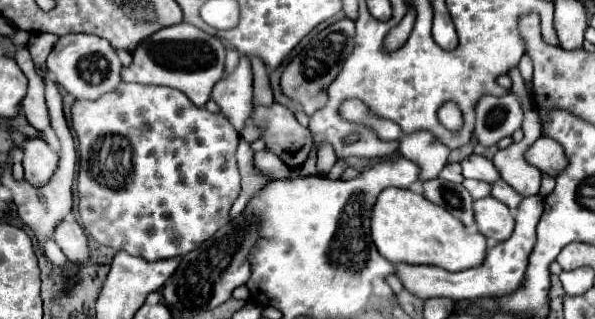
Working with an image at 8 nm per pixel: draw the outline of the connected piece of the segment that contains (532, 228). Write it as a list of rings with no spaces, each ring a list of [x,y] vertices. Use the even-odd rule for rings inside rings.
[[[540,194],[526,196],[520,206],[516,208],[516,228],[512,236],[492,250],[488,250],[486,260],[478,268],[462,270],[462,272],[446,272],[438,266],[414,266],[414,264],[394,264],[394,274],[400,278],[404,288],[414,296],[428,300],[428,298],[450,298],[450,300],[464,300],[464,298],[482,298],[482,296],[502,296],[510,294],[518,288],[524,278],[524,270],[528,264],[528,256],[536,244],[536,224],[544,212],[544,198]]]

